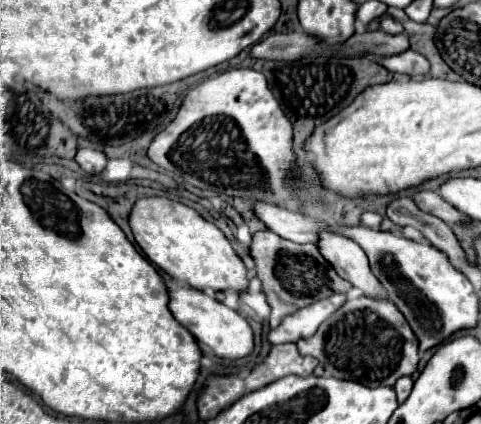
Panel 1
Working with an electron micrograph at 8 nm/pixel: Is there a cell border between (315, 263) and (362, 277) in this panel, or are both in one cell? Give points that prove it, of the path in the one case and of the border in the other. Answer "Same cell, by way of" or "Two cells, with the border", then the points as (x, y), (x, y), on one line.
Two cells, with the border (314, 243), (321, 256), (324, 256), (325, 260), (329, 261), (329, 264), (333, 266), (341, 278), (348, 280), (354, 286), (354, 290)

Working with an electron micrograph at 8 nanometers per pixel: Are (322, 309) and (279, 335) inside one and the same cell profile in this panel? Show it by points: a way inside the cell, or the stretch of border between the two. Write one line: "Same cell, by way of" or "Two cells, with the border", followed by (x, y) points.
Same cell, by way of (287, 337)

